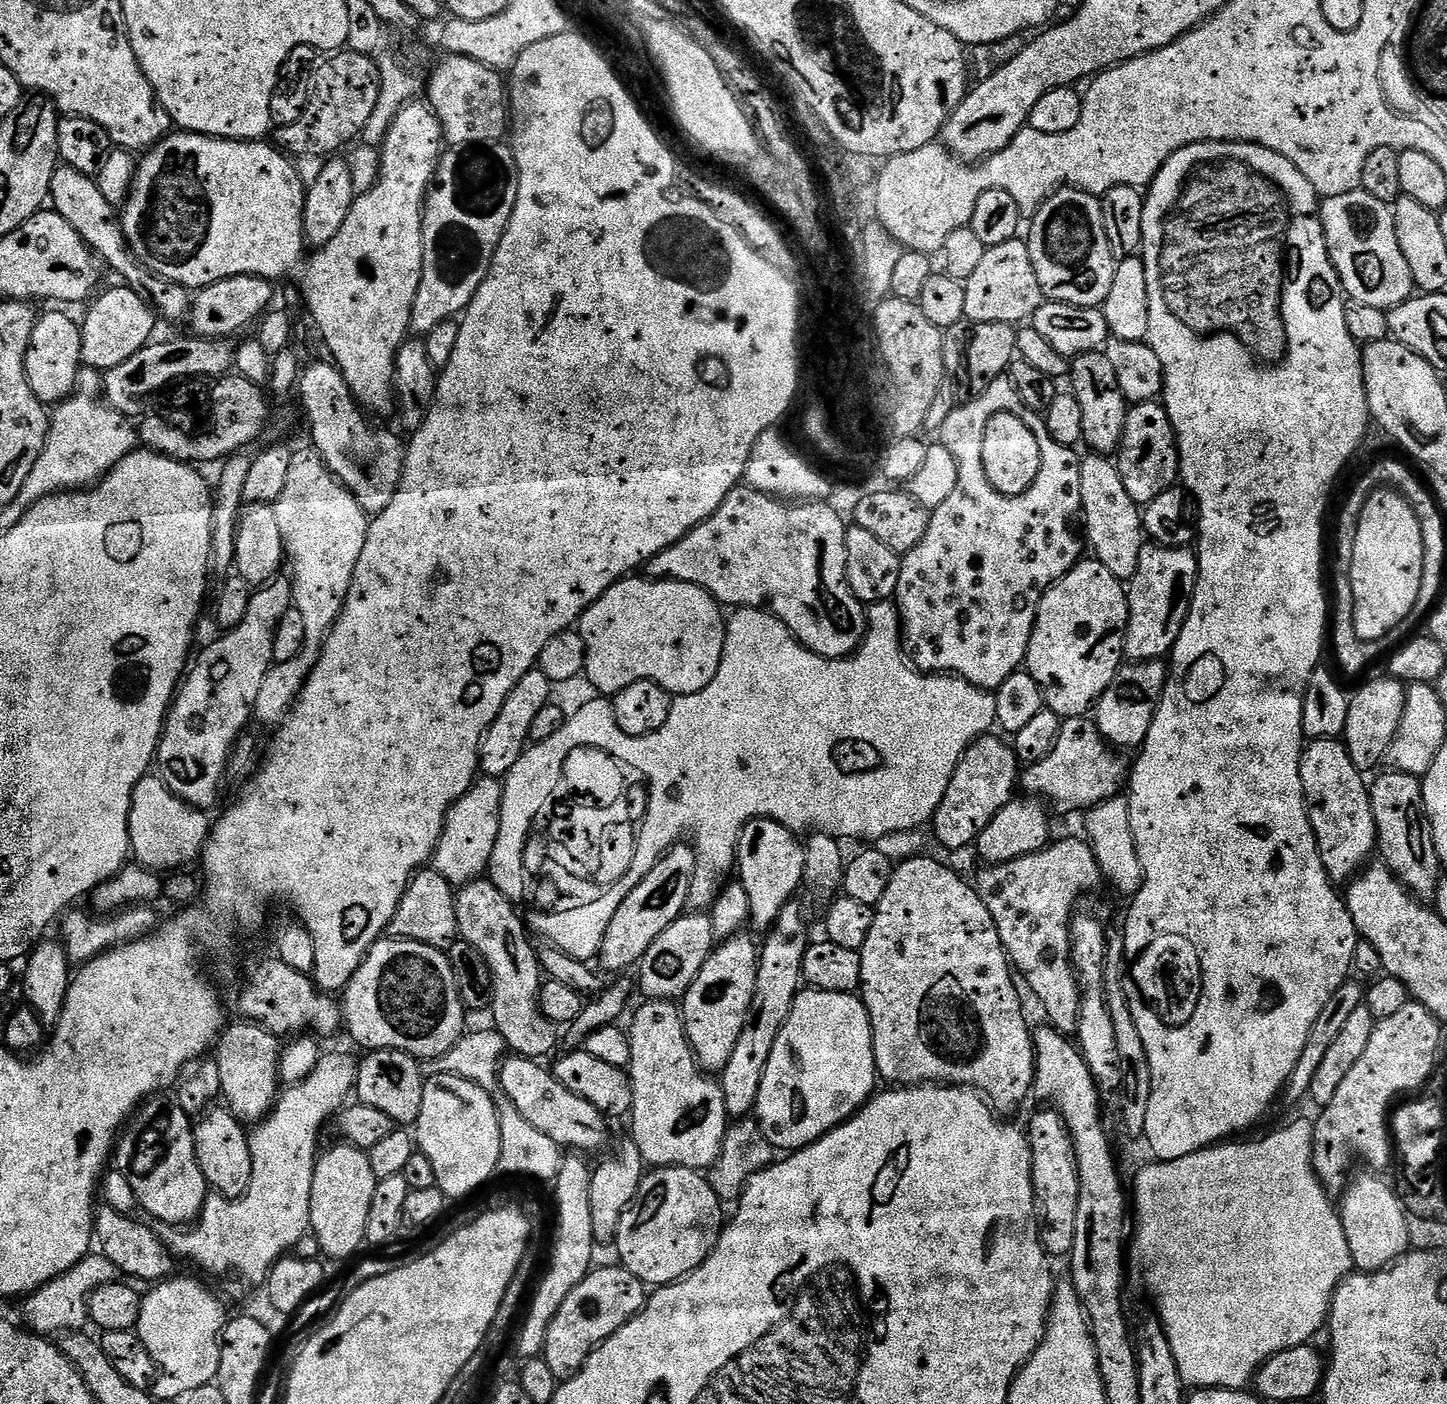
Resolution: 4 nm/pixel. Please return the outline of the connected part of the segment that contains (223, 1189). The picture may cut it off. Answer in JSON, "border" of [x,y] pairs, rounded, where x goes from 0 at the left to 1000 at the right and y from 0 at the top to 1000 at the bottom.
{"border":[[[151,788],[142,791],[141,794],[135,798],[135,824],[140,836],[144,840],[144,847],[158,855],[164,855],[167,850],[170,850],[174,838],[172,807],[157,788]]]}

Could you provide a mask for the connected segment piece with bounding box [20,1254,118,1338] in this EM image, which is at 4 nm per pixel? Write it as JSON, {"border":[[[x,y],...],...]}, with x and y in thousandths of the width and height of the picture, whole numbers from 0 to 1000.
{"border":[[[70,893],[57,895],[55,900],[52,900],[46,907],[36,912],[35,914],[30,915],[30,917],[27,917],[26,920],[19,924],[16,927],[17,932],[15,933],[14,937],[17,940],[16,942],[23,949],[31,953],[35,952],[37,951],[35,949],[46,950],[57,947],[62,942],[61,928],[65,919],[74,915],[81,914],[81,912],[82,907],[79,899],[76,899],[76,896],[73,896]]]}

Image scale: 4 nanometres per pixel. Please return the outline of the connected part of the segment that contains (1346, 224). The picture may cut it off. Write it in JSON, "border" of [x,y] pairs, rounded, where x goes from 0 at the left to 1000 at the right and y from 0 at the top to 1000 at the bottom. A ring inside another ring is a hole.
{"border":[[[938,135],[917,140],[912,146],[912,157],[921,188],[931,213],[955,220],[972,215],[977,209],[974,189],[966,172],[965,152],[958,144]]]}

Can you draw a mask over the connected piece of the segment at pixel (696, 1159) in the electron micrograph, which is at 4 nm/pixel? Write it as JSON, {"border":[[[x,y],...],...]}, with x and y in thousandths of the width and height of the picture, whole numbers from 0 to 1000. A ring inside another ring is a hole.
{"border":[[[448,712],[445,716],[440,719],[437,720],[437,730],[433,730],[433,734],[434,736],[434,741],[435,742],[435,751],[437,755],[433,759],[433,764],[437,767],[437,791],[435,793],[435,798],[437,798],[437,806],[435,811],[441,816],[441,819],[444,822],[446,830],[453,832],[459,831],[474,831],[482,833],[489,833],[492,831],[492,828],[496,825],[496,822],[499,819],[499,813],[500,813],[501,808],[503,807],[503,802],[504,796],[502,791],[502,785],[500,780],[498,776],[497,771],[490,764],[487,764],[482,756],[480,751],[478,750],[478,746],[474,738],[473,733],[473,722],[472,720],[464,712]]]}

